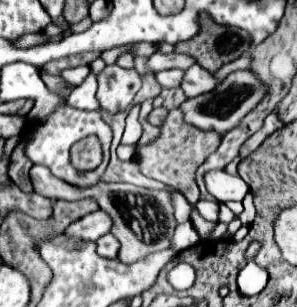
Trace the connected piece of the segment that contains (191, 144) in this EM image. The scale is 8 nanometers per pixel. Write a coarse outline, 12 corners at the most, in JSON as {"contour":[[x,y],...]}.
{"contour":[[171,110],[139,168],[197,204],[195,170],[219,148]]}

